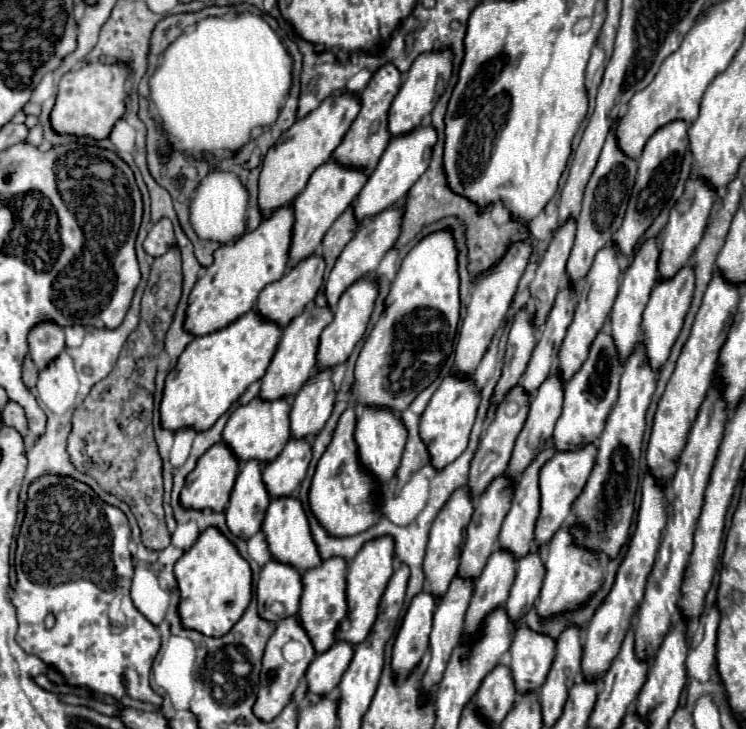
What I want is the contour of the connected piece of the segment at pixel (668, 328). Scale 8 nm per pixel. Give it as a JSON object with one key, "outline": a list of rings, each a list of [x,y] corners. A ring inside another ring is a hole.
{"outline":[[[682,266],[674,278],[660,278],[650,294],[650,300],[644,310],[644,320],[642,320],[642,332],[644,332],[644,344],[646,344],[646,354],[650,358],[650,364],[654,370],[658,370],[670,356],[672,344],[676,342],[684,318],[690,310],[690,302],[694,296],[694,266]]]}

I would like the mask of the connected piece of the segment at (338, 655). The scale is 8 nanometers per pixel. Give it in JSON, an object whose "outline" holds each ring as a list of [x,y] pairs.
{"outline":[[[338,640],[326,652],[318,654],[306,670],[308,690],[318,696],[328,696],[340,684],[340,678],[346,672],[352,654],[354,648],[346,640]]]}

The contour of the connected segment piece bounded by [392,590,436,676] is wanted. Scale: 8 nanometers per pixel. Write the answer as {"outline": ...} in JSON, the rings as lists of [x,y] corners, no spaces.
{"outline":[[[420,592],[408,606],[402,620],[392,654],[394,674],[410,674],[422,660],[428,648],[428,636],[432,630],[432,614],[436,608],[436,598],[430,592]]]}

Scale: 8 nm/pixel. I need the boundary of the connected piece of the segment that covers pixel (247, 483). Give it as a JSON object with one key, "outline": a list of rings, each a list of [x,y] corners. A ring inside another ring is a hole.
{"outline":[[[248,460],[240,464],[240,472],[226,508],[226,522],[234,536],[250,538],[254,536],[270,504],[270,494],[262,480],[264,464],[260,460]]]}

